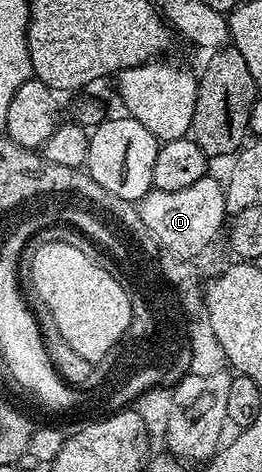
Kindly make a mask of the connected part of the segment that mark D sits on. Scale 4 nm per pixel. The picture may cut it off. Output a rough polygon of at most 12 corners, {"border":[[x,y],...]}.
{"border":[[225,187],[150,189],[142,223],[158,246],[196,257],[227,223]]}

